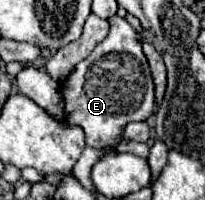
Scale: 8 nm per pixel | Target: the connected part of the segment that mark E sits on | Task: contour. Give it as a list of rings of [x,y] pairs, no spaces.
[[[111,16],[109,18],[111,30],[103,42],[97,44],[97,48],[77,64],[75,72],[61,84],[61,94],[65,102],[65,118],[71,126],[79,126],[85,132],[85,144],[91,148],[107,148],[113,142],[119,142],[119,132],[125,128],[127,122],[133,120],[147,120],[155,110],[155,96],[153,96],[153,80],[149,72],[147,58],[141,48],[141,40],[137,32],[127,24],[125,18]]]

